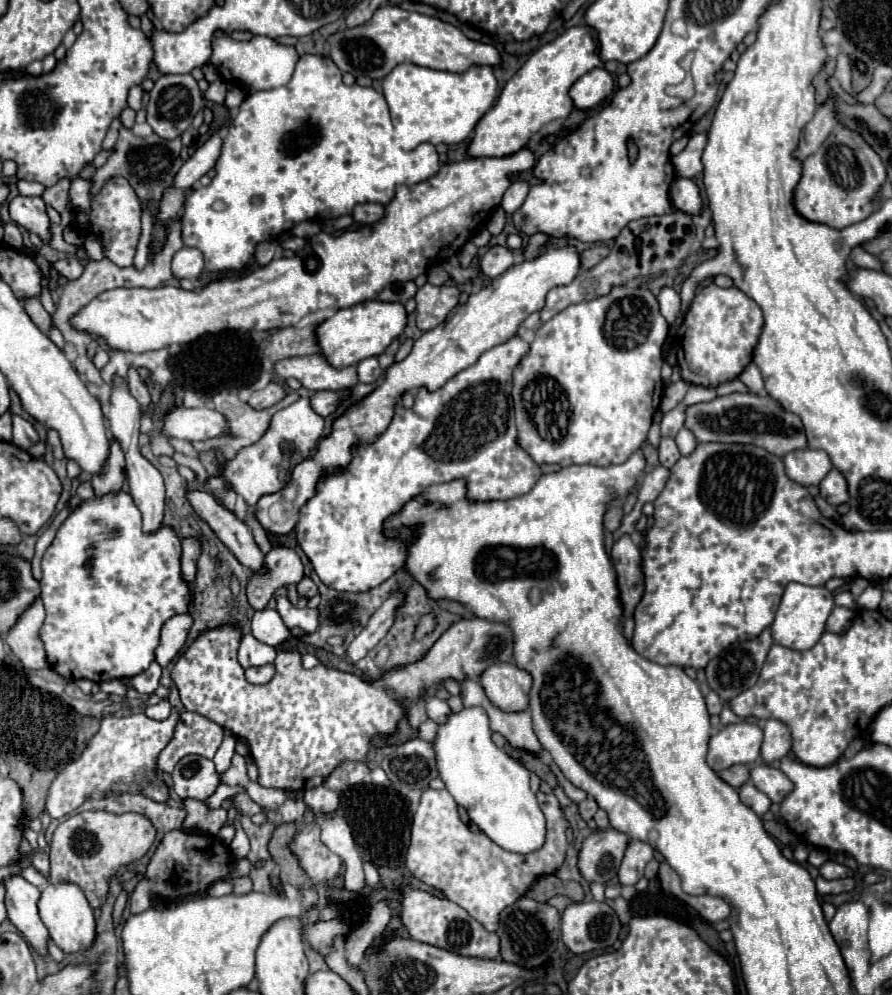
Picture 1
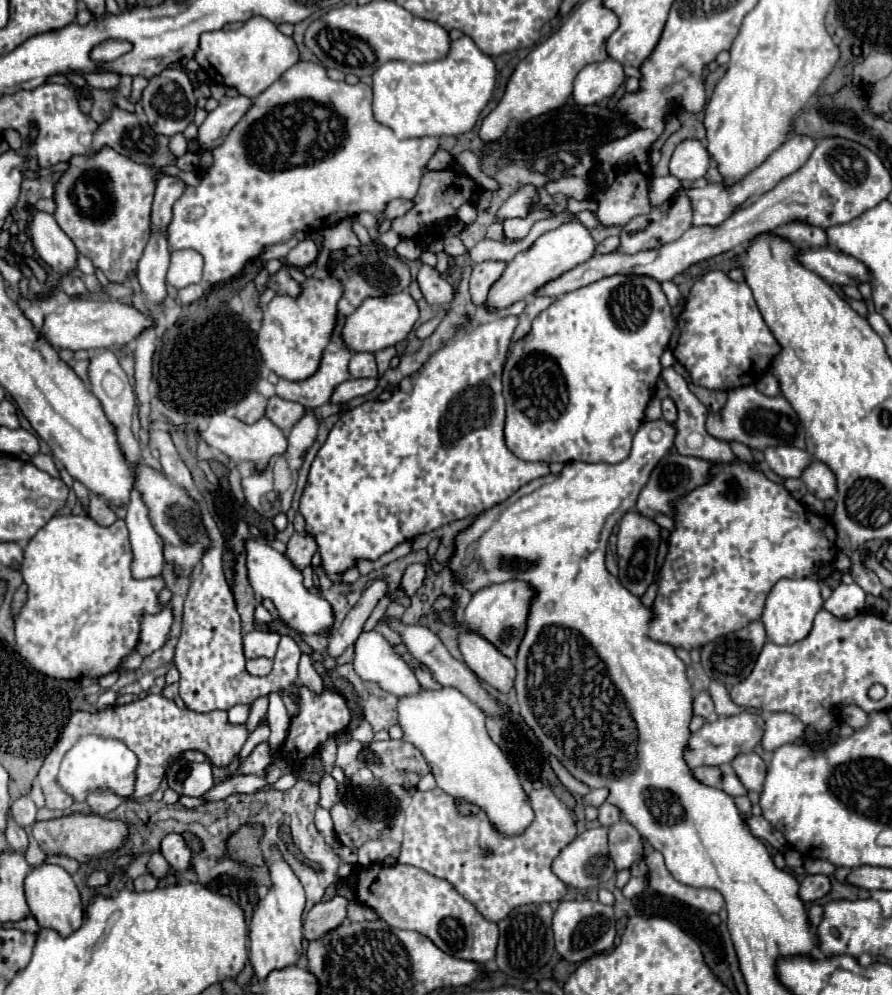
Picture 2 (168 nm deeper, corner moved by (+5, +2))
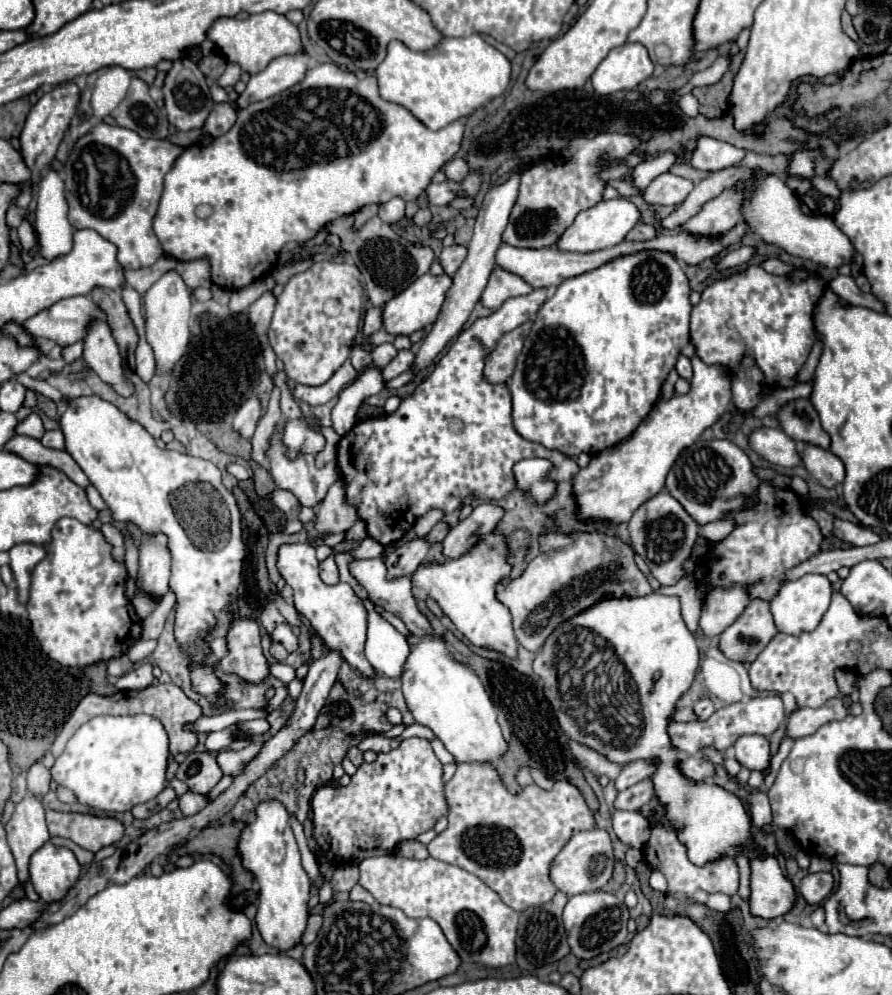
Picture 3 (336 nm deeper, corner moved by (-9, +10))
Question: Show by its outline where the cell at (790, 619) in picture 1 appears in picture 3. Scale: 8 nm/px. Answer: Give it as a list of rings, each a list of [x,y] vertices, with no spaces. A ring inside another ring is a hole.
[[[804,574],[798,580],[786,582],[776,594],[776,598],[770,602],[770,610],[778,632],[784,634],[812,632],[822,622],[822,616],[830,606],[830,596],[832,596],[832,584],[824,574]]]

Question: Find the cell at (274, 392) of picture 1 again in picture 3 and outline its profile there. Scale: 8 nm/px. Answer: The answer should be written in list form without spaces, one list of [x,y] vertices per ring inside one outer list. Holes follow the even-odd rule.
[[[258,398],[246,400],[246,402],[240,406],[240,410],[236,412],[234,430],[236,430],[240,436],[244,436],[244,438],[252,438],[260,414],[262,414],[262,402],[260,402]]]

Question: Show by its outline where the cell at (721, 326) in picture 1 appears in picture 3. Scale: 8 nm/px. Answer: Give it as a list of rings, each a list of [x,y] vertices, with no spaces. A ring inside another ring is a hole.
[[[748,266],[746,270],[732,272],[714,280],[704,288],[700,302],[692,308],[690,318],[690,340],[696,348],[696,354],[702,362],[710,366],[722,366],[726,374],[736,374],[740,370],[740,362],[744,356],[750,356],[760,372],[764,374],[764,382],[772,388],[790,388],[794,386],[794,376],[800,366],[806,362],[808,352],[814,344],[814,324],[812,310],[822,294],[822,278],[808,278],[802,282],[792,282],[782,276],[774,276],[764,272],[760,266]]]

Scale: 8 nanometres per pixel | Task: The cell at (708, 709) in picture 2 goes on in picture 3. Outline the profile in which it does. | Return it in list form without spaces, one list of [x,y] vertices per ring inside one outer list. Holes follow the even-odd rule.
[[[700,698],[696,704],[694,704],[694,712],[698,714],[700,720],[706,720],[710,718],[714,712],[716,712],[716,704],[712,698]]]

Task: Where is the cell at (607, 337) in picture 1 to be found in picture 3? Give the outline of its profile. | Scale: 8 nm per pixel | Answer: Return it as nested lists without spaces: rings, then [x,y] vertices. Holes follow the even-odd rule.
[[[644,250],[638,254],[630,254],[630,256],[620,256],[614,262],[608,262],[606,266],[600,266],[598,270],[586,272],[582,276],[576,278],[568,278],[566,282],[562,282],[556,288],[556,294],[546,300],[542,304],[542,308],[536,314],[534,326],[530,330],[530,334],[526,336],[524,348],[518,356],[516,362],[516,370],[508,380],[508,388],[512,392],[512,418],[514,418],[514,428],[516,432],[530,440],[530,442],[538,442],[550,450],[560,450],[568,456],[578,456],[582,452],[586,454],[594,454],[594,452],[602,452],[606,448],[612,448],[620,442],[626,442],[632,438],[632,434],[636,432],[636,428],[640,426],[640,422],[650,414],[652,406],[656,404],[658,396],[660,396],[660,388],[662,382],[666,380],[668,372],[674,368],[678,356],[680,356],[680,348],[682,342],[688,342],[688,320],[690,320],[690,310],[692,304],[688,300],[690,294],[690,286],[688,286],[688,278],[684,276],[678,260],[672,254],[666,252],[656,252],[656,250]]]

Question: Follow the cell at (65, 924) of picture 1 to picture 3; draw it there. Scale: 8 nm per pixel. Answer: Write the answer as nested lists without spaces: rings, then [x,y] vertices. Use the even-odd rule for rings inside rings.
[[[46,842],[30,860],[30,882],[42,902],[62,900],[80,876],[80,864],[72,850]]]

